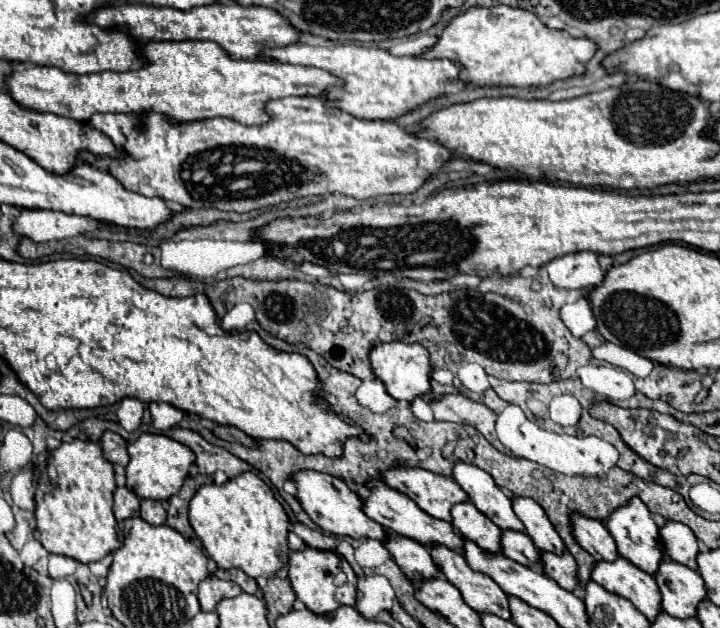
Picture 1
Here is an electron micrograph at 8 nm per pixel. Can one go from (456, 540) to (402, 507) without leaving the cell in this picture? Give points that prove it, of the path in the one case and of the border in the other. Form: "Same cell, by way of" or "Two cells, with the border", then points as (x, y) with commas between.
Same cell, by way of (428, 532)

